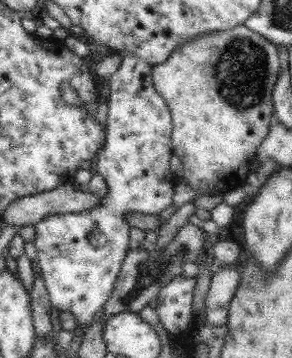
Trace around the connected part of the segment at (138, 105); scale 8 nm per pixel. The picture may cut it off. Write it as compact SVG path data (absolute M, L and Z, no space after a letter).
M126 51L126 53L121 53L123 60L119 66L119 69L109 77L109 98L108 98L108 116L106 120L106 139L104 148L101 148L100 153L98 154L97 168L96 173L101 174L108 185L108 194L101 198L101 205L96 208L90 209L91 211L83 211L83 213L71 213L65 214L52 214L48 217L45 217L41 222L37 223L35 227L35 240L34 245L37 249L38 263L41 268L41 274L44 276L46 281L47 289L50 293L50 298L52 304L60 312L71 312L77 318L77 327L85 327L83 331L88 331L88 328L94 324L97 320L101 311L104 309L105 304L111 299L114 285L119 279L122 267L123 267L123 257L127 257L128 253L131 250L130 245L130 232L132 231L132 226L129 225L125 216L134 212L147 213L149 215L157 215L161 211L165 211L173 203L173 185L175 185L175 177L171 173L171 167L169 167L169 161L173 157L173 120L172 120L172 111L169 110L169 105L167 100L163 98L160 91L157 91L156 83L154 82L154 69L155 67L149 62L141 59L139 56Z

